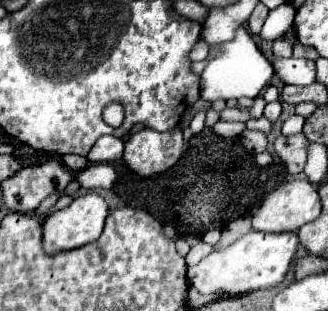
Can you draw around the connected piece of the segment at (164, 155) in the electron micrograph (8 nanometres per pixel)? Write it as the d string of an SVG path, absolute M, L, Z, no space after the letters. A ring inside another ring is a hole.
M145 128L137 134L131 134L125 142L123 162L139 176L149 178L153 174L169 170L183 150L183 134L179 128L169 132L155 132Z

